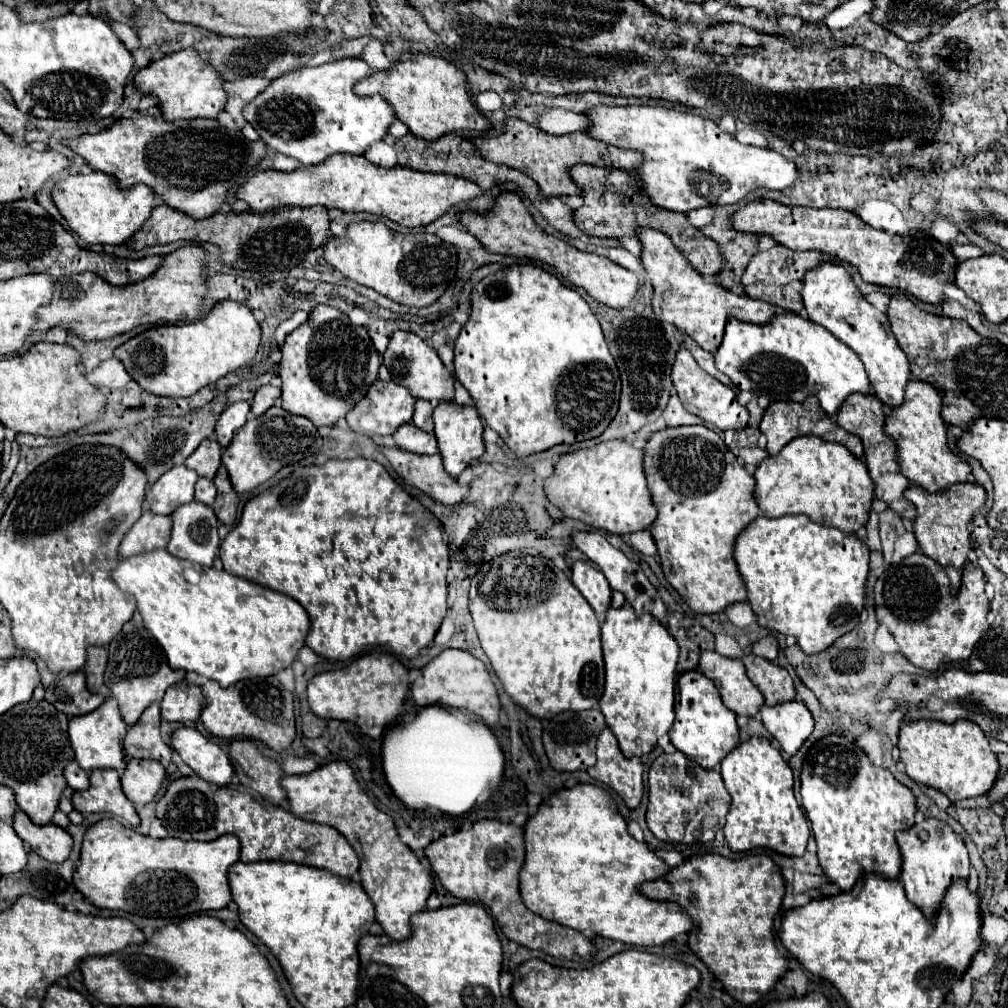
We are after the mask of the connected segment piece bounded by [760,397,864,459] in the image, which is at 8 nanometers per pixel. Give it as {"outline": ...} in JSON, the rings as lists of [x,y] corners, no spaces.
{"outline":[[[808,397],[804,403],[794,403],[794,401],[774,401],[770,403],[770,407],[764,411],[764,419],[760,423],[760,431],[766,435],[768,439],[768,453],[770,455],[776,455],[788,441],[792,441],[794,437],[800,437],[800,435],[816,435],[824,441],[832,441],[834,443],[842,443],[846,449],[850,449],[858,459],[864,455],[862,451],[862,443],[856,435],[844,431],[834,417],[830,417],[818,403],[816,397]]]}

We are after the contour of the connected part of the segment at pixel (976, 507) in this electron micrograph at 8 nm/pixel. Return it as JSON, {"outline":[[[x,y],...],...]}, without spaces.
{"outline":[[[960,483],[956,487],[950,487],[942,493],[928,493],[922,487],[910,487],[906,491],[906,499],[916,505],[916,519],[914,519],[914,535],[920,543],[920,549],[924,555],[938,561],[952,581],[950,593],[954,596],[960,591],[962,583],[962,569],[968,559],[968,551],[972,547],[972,533],[968,525],[972,523],[974,515],[984,507],[986,503],[986,491],[980,485],[972,483]]]}

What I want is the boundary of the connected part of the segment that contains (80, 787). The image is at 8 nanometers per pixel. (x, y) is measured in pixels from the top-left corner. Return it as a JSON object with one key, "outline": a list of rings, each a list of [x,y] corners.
{"outline":[[[74,761],[68,763],[68,767],[64,769],[64,777],[66,777],[66,783],[68,783],[74,791],[84,791],[84,789],[88,789],[88,773],[82,771]]]}

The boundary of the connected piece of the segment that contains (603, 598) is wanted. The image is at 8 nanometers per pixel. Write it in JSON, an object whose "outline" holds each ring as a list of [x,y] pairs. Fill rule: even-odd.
{"outline":[[[574,561],[572,583],[586,597],[586,601],[592,605],[598,619],[602,621],[606,615],[606,609],[610,607],[610,595],[612,595],[612,589],[604,573],[588,561]]]}

